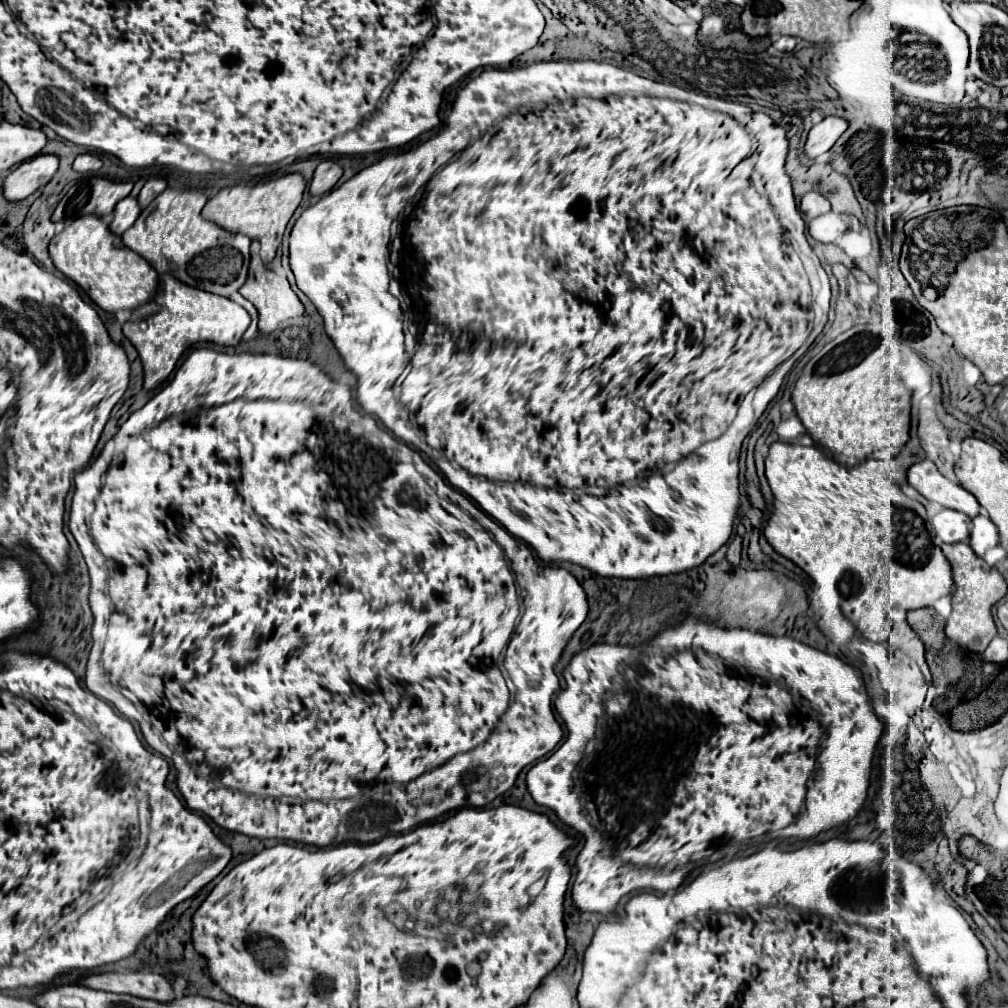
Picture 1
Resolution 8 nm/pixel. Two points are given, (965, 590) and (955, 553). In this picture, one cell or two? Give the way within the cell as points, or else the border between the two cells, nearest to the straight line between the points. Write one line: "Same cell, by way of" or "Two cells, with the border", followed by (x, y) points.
Same cell, by way of (969, 581)

